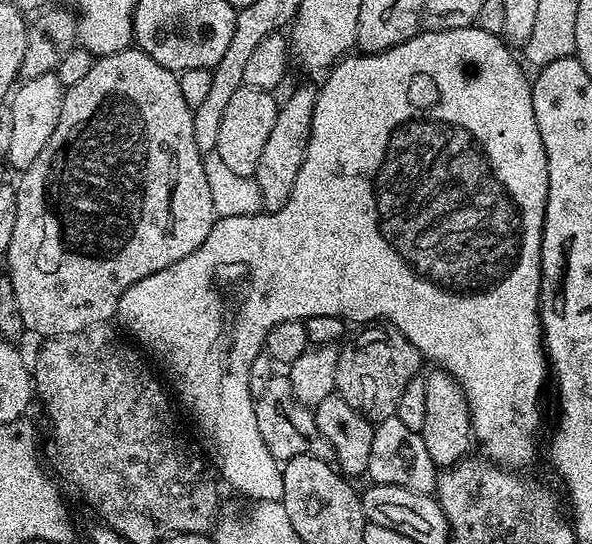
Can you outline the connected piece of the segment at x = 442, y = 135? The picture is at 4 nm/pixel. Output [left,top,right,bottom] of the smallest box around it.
[116,25,549,503]

